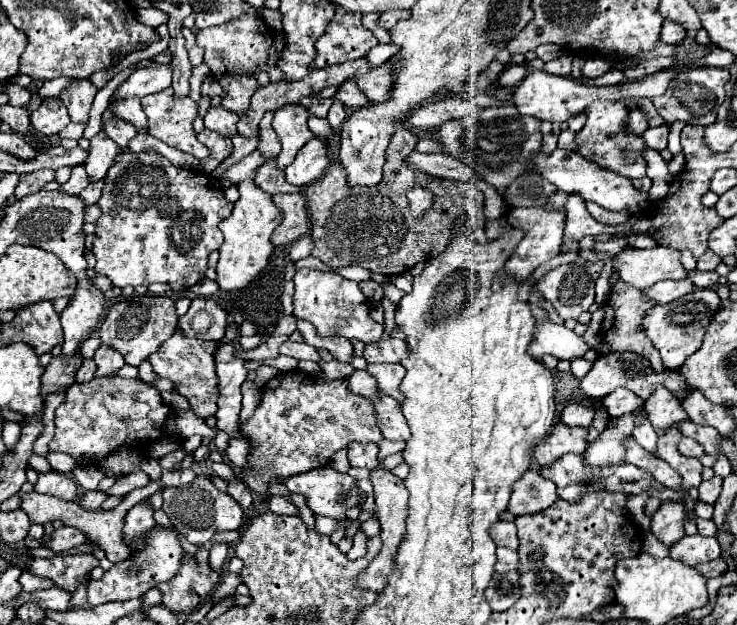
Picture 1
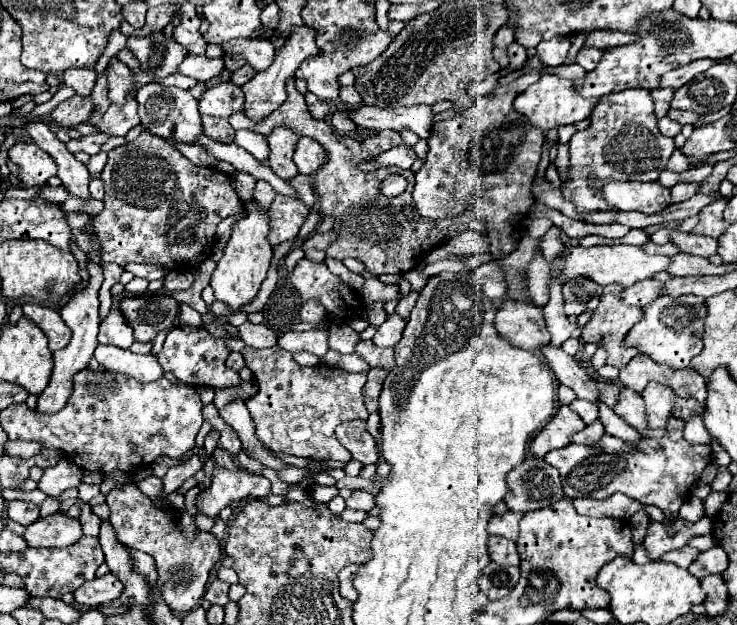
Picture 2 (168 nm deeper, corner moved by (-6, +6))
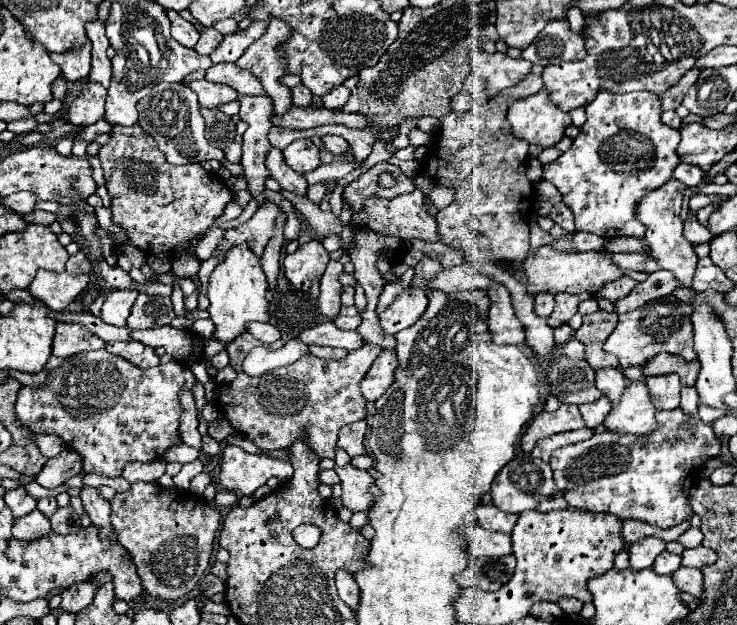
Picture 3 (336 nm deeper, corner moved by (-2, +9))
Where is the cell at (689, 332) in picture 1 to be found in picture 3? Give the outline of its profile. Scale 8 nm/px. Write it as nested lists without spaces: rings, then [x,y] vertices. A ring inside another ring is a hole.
[[[663,297],[641,305],[633,313],[619,315],[615,331],[607,337],[605,351],[619,357],[619,367],[641,367],[647,359],[655,357],[661,351],[683,357],[685,361],[695,361],[697,353],[693,349],[693,325],[691,325],[691,307],[681,303],[677,297]]]

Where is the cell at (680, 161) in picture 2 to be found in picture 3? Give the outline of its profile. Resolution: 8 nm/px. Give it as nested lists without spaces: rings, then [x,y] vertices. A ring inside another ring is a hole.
[[[679,163],[675,167],[675,171],[673,171],[673,177],[683,181],[687,187],[697,187],[701,183],[701,179],[703,179],[703,171],[699,167],[695,167],[695,165]]]

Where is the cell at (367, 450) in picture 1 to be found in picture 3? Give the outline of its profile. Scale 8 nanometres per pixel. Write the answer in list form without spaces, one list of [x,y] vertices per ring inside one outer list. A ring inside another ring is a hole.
[[[357,421],[357,423],[349,423],[339,431],[339,441],[337,447],[341,447],[349,457],[357,457],[357,455],[365,455],[365,431],[367,431],[367,423],[365,421]]]

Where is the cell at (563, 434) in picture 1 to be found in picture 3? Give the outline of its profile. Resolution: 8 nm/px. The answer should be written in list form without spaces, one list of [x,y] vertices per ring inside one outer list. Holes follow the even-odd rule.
[[[561,405],[557,411],[549,413],[549,411],[541,411],[531,425],[527,427],[527,431],[521,437],[521,449],[523,451],[531,451],[535,447],[535,443],[539,439],[545,439],[549,435],[555,433],[563,433],[563,431],[573,431],[573,429],[581,429],[585,427],[577,405]]]

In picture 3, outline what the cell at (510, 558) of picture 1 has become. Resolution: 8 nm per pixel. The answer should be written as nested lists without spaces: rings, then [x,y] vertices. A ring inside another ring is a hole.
[[[467,525],[463,535],[469,539],[469,553],[473,557],[505,557],[511,553],[511,535],[487,531],[479,525]]]

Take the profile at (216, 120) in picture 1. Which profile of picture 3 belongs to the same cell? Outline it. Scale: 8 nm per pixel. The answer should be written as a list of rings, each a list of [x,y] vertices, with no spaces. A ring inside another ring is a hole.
[[[201,79],[201,81],[191,81],[189,87],[197,93],[199,105],[207,107],[207,109],[215,109],[215,107],[221,107],[221,105],[237,99],[235,89],[231,89],[229,85],[223,85],[223,83],[211,83],[211,81]]]

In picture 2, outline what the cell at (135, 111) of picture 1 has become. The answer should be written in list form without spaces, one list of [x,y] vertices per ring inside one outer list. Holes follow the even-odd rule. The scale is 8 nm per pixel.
[[[111,58],[107,66],[107,96],[111,102],[123,104],[127,92],[131,92],[131,70],[121,60]]]

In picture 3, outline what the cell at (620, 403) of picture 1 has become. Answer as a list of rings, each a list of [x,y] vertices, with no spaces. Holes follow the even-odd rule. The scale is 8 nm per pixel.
[[[557,357],[547,371],[549,393],[557,395],[563,403],[581,405],[591,403],[601,397],[595,387],[595,371],[587,365],[587,361]]]

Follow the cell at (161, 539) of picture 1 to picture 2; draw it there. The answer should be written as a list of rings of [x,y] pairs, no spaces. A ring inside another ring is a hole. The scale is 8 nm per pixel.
[[[107,574],[107,576],[101,576],[101,578],[95,578],[87,584],[83,584],[81,588],[77,588],[73,592],[73,598],[77,604],[83,604],[83,606],[99,606],[99,604],[109,604],[113,602],[115,598],[119,598],[123,592],[123,584],[119,584],[117,576],[115,574]]]

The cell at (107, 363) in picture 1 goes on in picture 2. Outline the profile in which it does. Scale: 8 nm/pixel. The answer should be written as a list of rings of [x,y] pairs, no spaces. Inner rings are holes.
[[[119,300],[113,302],[109,316],[101,322],[99,330],[99,342],[101,344],[113,344],[119,348],[129,348],[133,344],[133,328],[127,324]]]

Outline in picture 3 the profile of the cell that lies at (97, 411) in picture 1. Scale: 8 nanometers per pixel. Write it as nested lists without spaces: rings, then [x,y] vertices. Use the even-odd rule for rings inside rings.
[[[105,349],[83,351],[71,359],[73,361],[57,367],[57,371],[51,371],[45,385],[19,389],[15,413],[21,425],[31,429],[33,433],[53,433],[61,437],[69,449],[79,453],[85,473],[101,473],[105,477],[119,477],[125,463],[155,461],[161,459],[169,447],[181,445],[179,419],[183,407],[177,395],[181,391],[193,391],[197,385],[197,379],[187,365],[171,361],[167,365],[139,369],[123,357],[107,353]]]

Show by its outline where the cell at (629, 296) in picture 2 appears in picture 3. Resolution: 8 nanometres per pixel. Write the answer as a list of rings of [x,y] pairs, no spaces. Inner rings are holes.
[[[621,277],[617,281],[611,281],[607,285],[603,285],[601,291],[597,291],[599,297],[607,297],[609,301],[619,301],[623,297],[627,297],[627,293],[631,293],[631,289],[637,285],[637,281],[633,281],[631,277]]]

